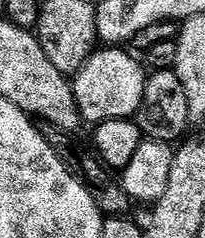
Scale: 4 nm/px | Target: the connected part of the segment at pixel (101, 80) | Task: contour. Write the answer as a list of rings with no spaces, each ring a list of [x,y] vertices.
[[[109,45],[104,49],[94,50],[93,56],[71,79],[75,105],[82,120],[86,124],[96,125],[103,121],[133,119],[143,99],[146,78],[147,71],[142,60],[132,59],[120,46]]]

